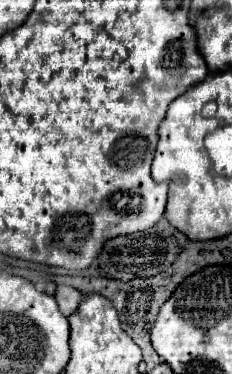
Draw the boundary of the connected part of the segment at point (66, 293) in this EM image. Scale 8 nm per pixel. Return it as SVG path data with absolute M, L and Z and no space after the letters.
M58 284L54 298L56 298L58 306L60 306L60 312L62 312L64 316L70 316L70 314L76 310L78 302L82 300L82 294L80 294L76 288L72 288L72 286Z

